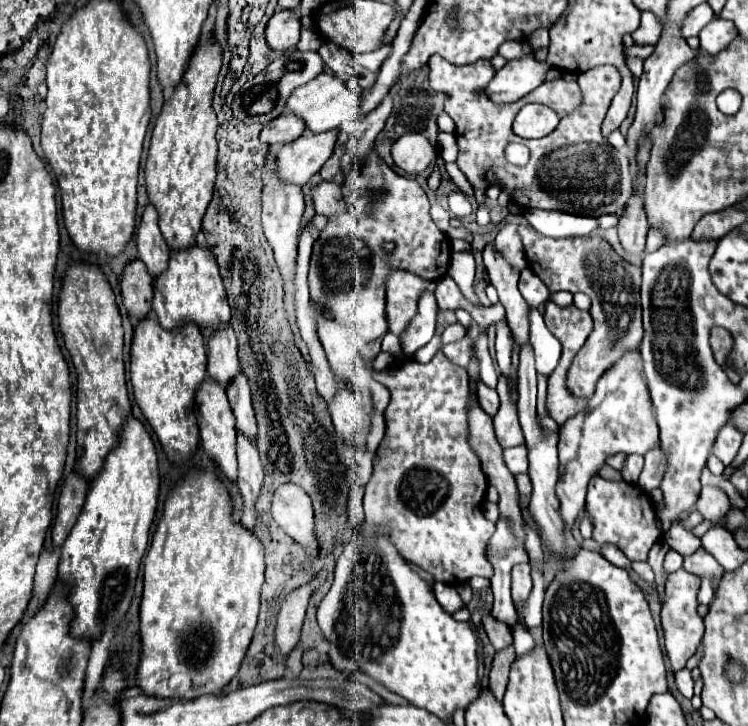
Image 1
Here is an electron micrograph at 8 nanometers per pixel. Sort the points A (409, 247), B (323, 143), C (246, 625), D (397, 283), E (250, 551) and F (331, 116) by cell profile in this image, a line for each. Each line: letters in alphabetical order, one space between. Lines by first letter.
A
B
C E
D
F

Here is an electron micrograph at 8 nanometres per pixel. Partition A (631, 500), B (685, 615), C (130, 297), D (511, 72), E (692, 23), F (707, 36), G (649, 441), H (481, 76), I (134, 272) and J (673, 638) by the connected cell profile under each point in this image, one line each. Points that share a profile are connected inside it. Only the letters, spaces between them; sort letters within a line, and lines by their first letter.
A
B J
C I
D
E
F
G
H

